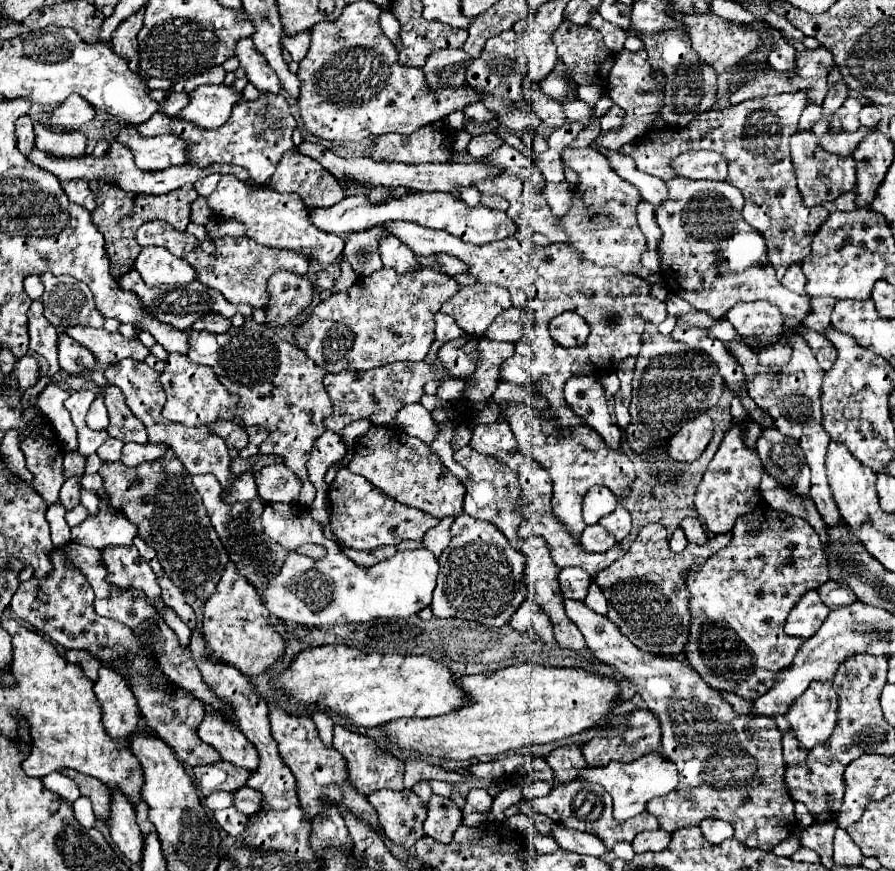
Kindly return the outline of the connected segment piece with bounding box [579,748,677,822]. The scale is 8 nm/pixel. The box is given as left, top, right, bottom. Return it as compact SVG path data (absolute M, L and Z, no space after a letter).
M657 748L657 750L651 750L651 754L643 754L643 758L637 758L635 762L609 762L607 766L597 766L597 768L585 766L579 772L579 780L595 782L603 786L613 798L613 817L617 822L625 822L637 816L639 812L643 812L645 804L651 798L657 798L675 790L677 770L675 770L675 764L667 762L667 758L663 758L661 750Z

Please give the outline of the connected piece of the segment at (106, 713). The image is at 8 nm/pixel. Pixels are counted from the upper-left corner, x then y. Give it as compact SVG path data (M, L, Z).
M101 666L99 680L95 682L93 690L101 704L103 726L111 740L121 740L139 726L139 706L131 694L131 686L127 686L127 682L123 682L115 670Z

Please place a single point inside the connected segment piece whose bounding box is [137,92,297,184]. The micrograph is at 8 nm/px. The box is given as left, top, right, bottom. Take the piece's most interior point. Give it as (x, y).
(258, 132)

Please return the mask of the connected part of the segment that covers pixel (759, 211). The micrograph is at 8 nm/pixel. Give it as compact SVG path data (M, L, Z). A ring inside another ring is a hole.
M801 90L753 98L725 110L709 110L697 114L693 122L685 126L685 142L679 140L679 130L671 130L669 138L665 138L665 134L661 132L659 138L649 136L647 140L639 142L639 146L635 146L635 142L629 142L621 146L619 152L631 156L641 172L657 176L663 182L669 182L677 176L671 162L679 154L693 150L719 152L729 164L725 182L731 182L731 186L743 192L743 220L755 226L767 240L769 262L773 264L777 278L781 280L791 264L801 262L807 254L811 254L811 234L817 232L829 216L829 212L821 206L803 206L789 158L789 136L797 130L797 122L805 106L807 94L803 94Z

